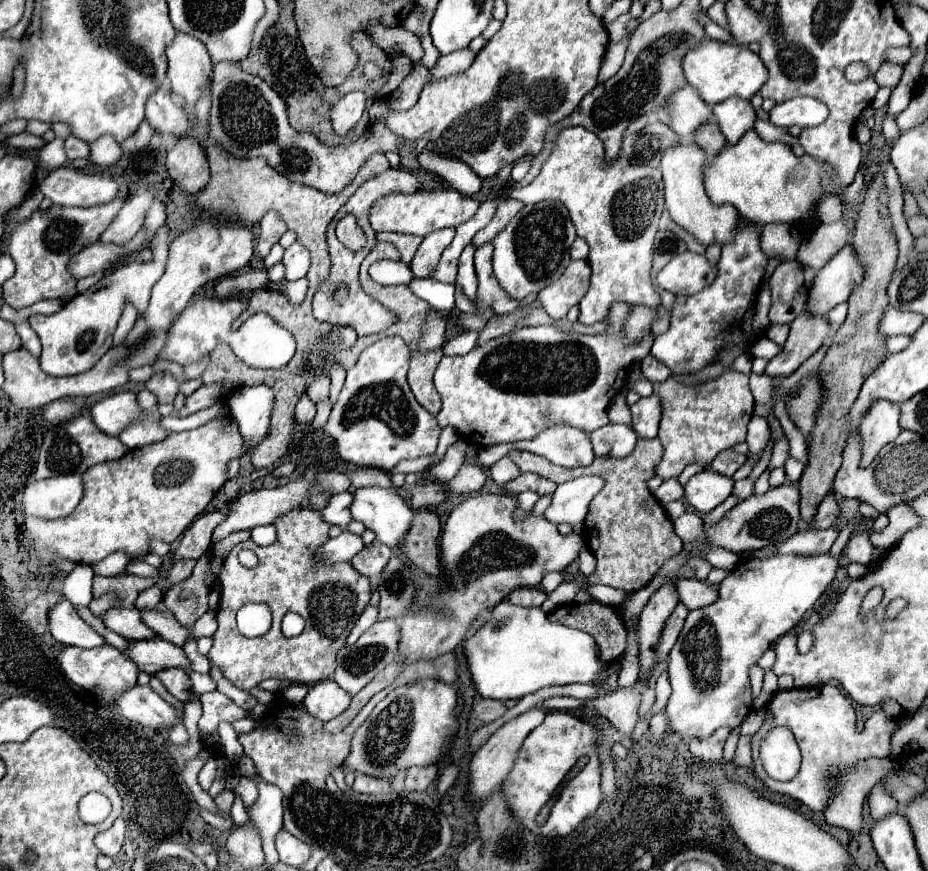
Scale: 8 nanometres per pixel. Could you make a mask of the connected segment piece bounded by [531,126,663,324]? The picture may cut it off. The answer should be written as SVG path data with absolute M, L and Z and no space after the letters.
M569 126L557 134L541 174L531 184L539 184L539 200L559 198L567 206L577 236L589 244L587 262L593 274L589 292L579 304L577 322L595 324L609 320L615 302L631 306L661 304L651 278L653 242L663 212L663 182L657 168L633 166L623 156L605 162L601 140L581 126Z

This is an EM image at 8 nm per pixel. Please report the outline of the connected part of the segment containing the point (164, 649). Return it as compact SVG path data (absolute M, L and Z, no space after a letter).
M159 638L127 640L127 648L123 650L123 654L131 662L135 662L139 670L143 670L147 674L155 674L155 672L159 672L163 668L171 668L171 666L181 666L181 668L185 668L185 672L189 672L183 650L175 644L159 640Z

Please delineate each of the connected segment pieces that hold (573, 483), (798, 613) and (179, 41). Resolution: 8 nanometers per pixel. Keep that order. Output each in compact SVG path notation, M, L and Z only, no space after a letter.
M581 476L559 484L553 494L551 506L545 510L543 516L555 524L569 522L573 524L575 532L581 534L589 502L603 486L605 482L599 476Z
M829 554L803 558L803 556L771 556L771 558L749 558L741 560L733 572L719 584L719 598L701 608L691 610L685 626L669 654L669 680L673 686L673 694L665 708L669 716L669 728L679 734L683 740L691 740L691 736L709 736L719 726L735 728L743 722L743 718L751 710L751 686L749 686L749 668L757 664L759 656L769 650L783 634L787 634L801 616L817 602L817 598L825 592L827 584L833 580L839 558Z
M177 32L173 42L165 48L165 54L169 60L167 74L171 90L183 94L185 102L193 106L209 84L211 56L207 56L207 48L193 36Z

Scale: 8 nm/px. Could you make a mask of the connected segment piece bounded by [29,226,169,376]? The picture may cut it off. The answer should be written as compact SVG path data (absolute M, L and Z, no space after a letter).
M161 226L150 242L153 248L153 260L149 262L129 262L111 272L111 278L103 278L99 284L89 288L83 294L77 294L55 314L35 314L29 318L31 328L37 332L43 352L41 352L41 368L51 376L71 376L81 374L97 364L97 360L109 350L111 336L117 328L117 322L123 314L127 302L133 302L139 316L145 314L149 306L149 292L153 284L163 276L165 260L167 260L167 226Z

